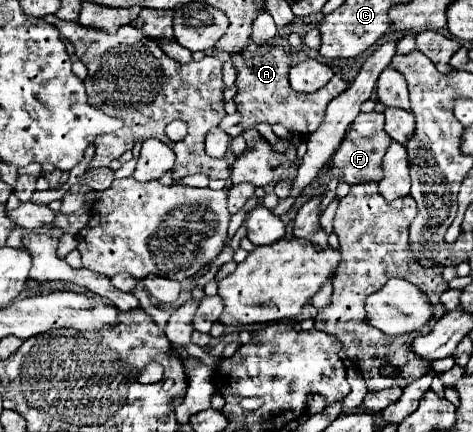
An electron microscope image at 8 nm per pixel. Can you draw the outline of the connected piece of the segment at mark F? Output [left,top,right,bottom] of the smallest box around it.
[330,111,390,185]

